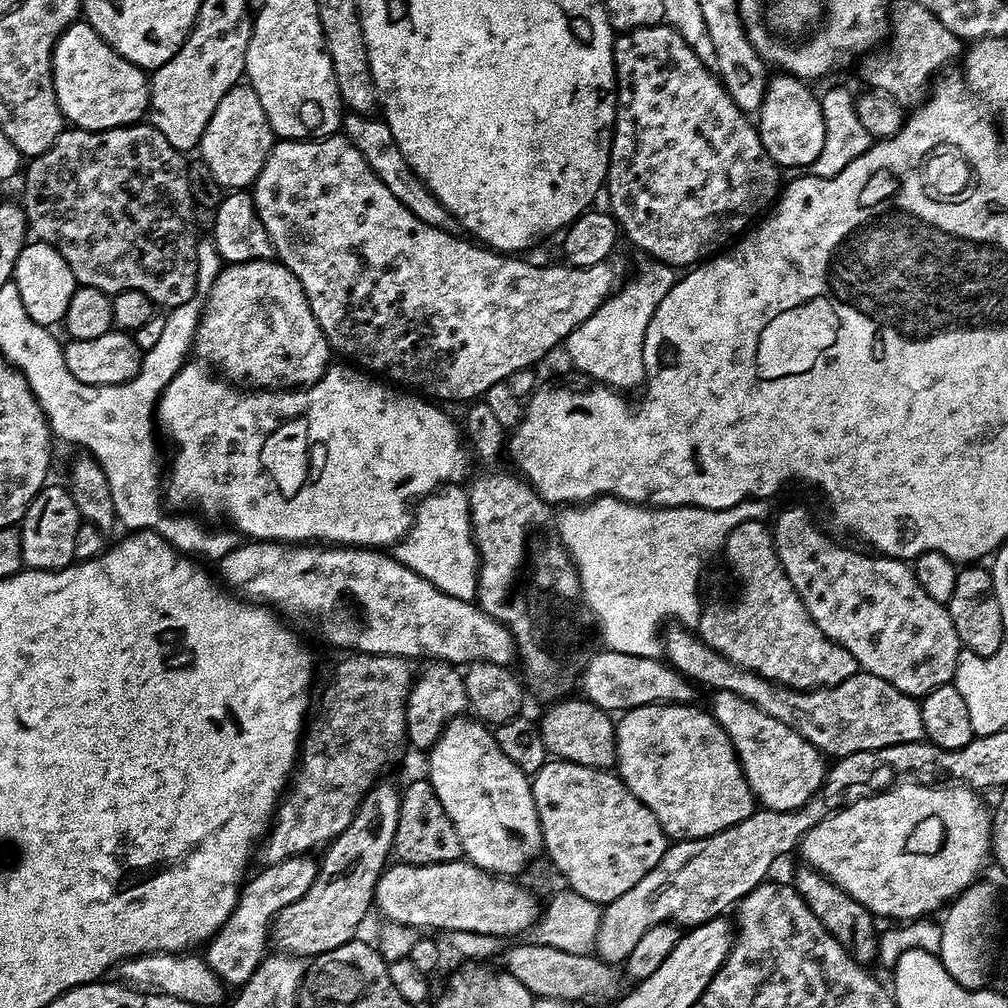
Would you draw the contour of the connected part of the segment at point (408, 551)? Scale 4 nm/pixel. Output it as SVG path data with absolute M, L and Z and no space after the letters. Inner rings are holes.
M444 486L415 505L412 528L395 545L394 555L410 570L429 580L434 587L459 600L476 600L476 578L480 558L472 535L472 516L468 513L468 493L460 486Z

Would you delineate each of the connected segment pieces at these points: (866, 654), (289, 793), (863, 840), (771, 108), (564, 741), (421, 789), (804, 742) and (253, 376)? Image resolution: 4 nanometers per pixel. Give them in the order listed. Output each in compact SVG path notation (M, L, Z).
M788 508L777 514L774 535L776 553L786 570L786 578L790 578L794 590L798 590L810 618L814 618L826 638L850 650L863 671L890 682L890 686L913 698L923 698L938 686L953 683L962 651L960 639L947 607L934 602L934 598L922 590L911 563L843 548L826 533L819 532L815 522L800 508Z
M369 652L345 656L348 657L333 670L320 696L320 717L311 721L310 730L302 737L298 767L276 809L268 834L259 845L258 856L264 859L265 865L306 856L315 853L315 848L323 849L331 844L346 826L350 826L365 794L377 787L379 776L404 752L406 706L414 683L413 661L407 656L375 656Z
M896 782L893 786L885 787L883 792L875 794L864 794L859 798L847 803L838 812L832 813L818 826L811 828L800 840L798 856L801 856L803 863L822 873L827 880L833 880L837 886L846 894L850 894L862 906L866 906L873 917L889 916L896 922L915 922L927 917L928 912L939 913L949 902L960 896L971 884L977 883L980 871L984 868L984 859L987 861L990 856L990 845L992 843L992 821L990 819L990 808L980 801L981 793L977 789L962 784L953 783L951 786L937 786L935 784L918 784L915 782Z
M787 73L773 75L769 79L763 106L758 113L758 131L763 148L777 164L777 167L809 167L822 152L825 142L825 118L819 97L812 94L805 81Z
M568 699L552 702L544 717L538 720L540 737L549 757L574 762L578 766L611 769L616 762L616 725L613 717L586 699Z
M426 778L403 785L392 850L401 864L441 864L461 859L458 830L454 830L454 822L442 810L442 802L438 802L438 794L434 794L434 786Z
M716 692L713 697L712 705L710 705L712 717L726 730L736 751L736 757L740 759L746 782L753 796L756 797L757 805L760 808L769 808L779 812L797 812L824 785L826 775L824 753L819 752L809 740L799 736L793 728L778 722L778 718L770 718L770 714L766 714L758 706L742 699L738 694Z
M273 258L271 260L255 260L254 262L242 262L221 267L214 286L209 290L204 300L204 310L200 313L200 325L196 331L194 352L201 361L207 362L223 379L248 390L295 390L310 384L315 384L324 376L324 371L330 367L330 361L334 356L333 349L328 343L322 326L318 326L318 318L314 318L314 310L310 310L310 302L304 293L302 282L294 278L294 274L285 264Z

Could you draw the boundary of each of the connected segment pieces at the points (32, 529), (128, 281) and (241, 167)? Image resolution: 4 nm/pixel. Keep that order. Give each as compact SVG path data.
M49 482L28 504L23 520L18 525L20 545L22 546L23 567L56 571L66 568L76 560L74 541L78 535L78 526L82 523L78 506L63 483Z
M137 122L128 125L127 128L111 128L101 132L91 132L85 128L75 126L69 127L60 133L60 137L50 146L48 152L40 156L31 157L25 167L24 190L22 192L22 203L24 205L24 216L27 218L28 228L31 235L39 243L48 244L62 258L66 258L66 266L74 274L77 285L94 290L102 290L109 294L122 291L141 291L152 300L153 304L164 310L171 310L182 306L182 302L190 302L196 296L196 213L198 208L193 203L190 182L188 181L189 161L185 153L178 151L170 142L166 142L166 134L162 134L151 123Z
M241 82L227 91L222 101L218 102L199 142L198 152L223 189L244 190L255 183L275 143L275 132L266 118L257 92L250 84Z

